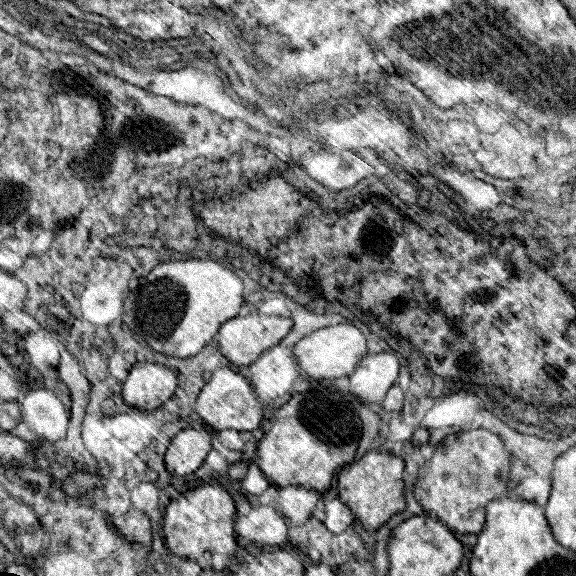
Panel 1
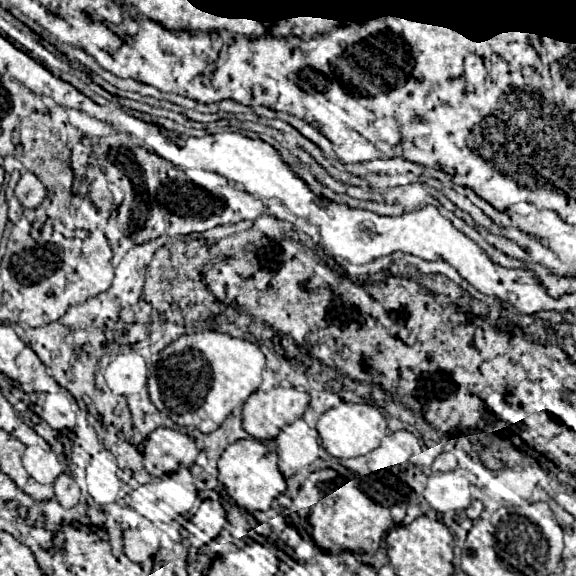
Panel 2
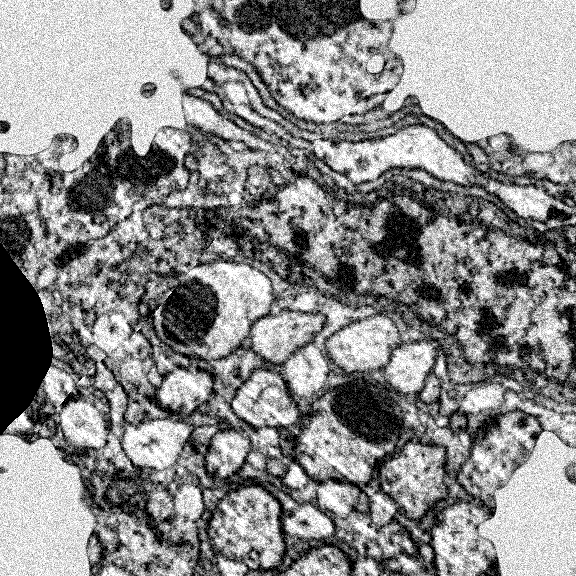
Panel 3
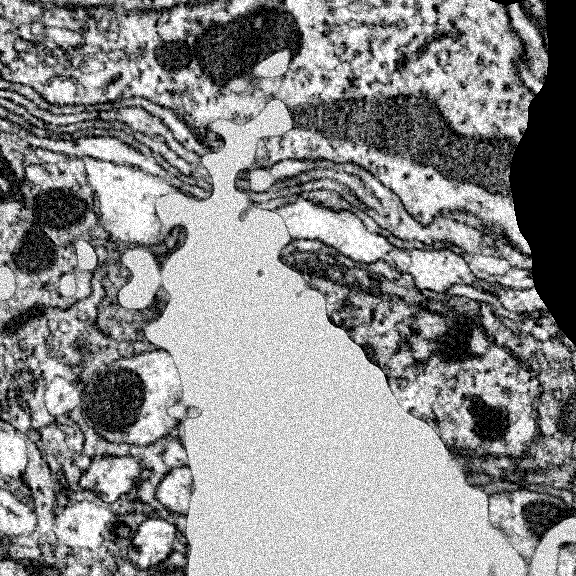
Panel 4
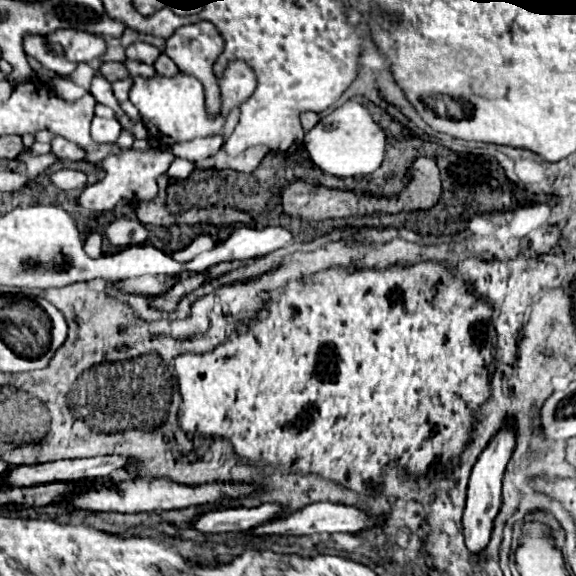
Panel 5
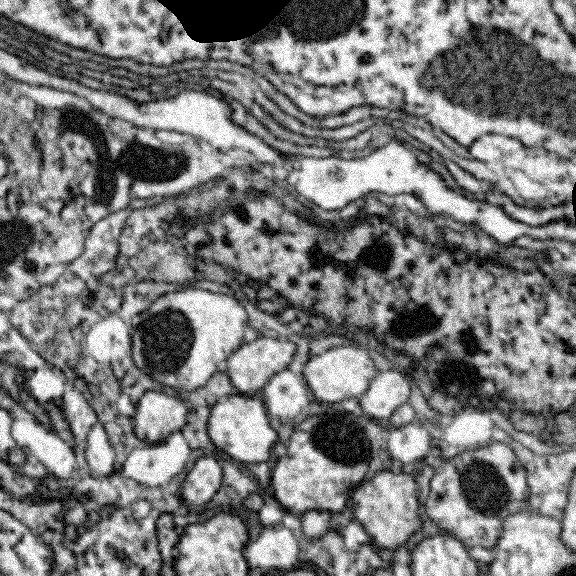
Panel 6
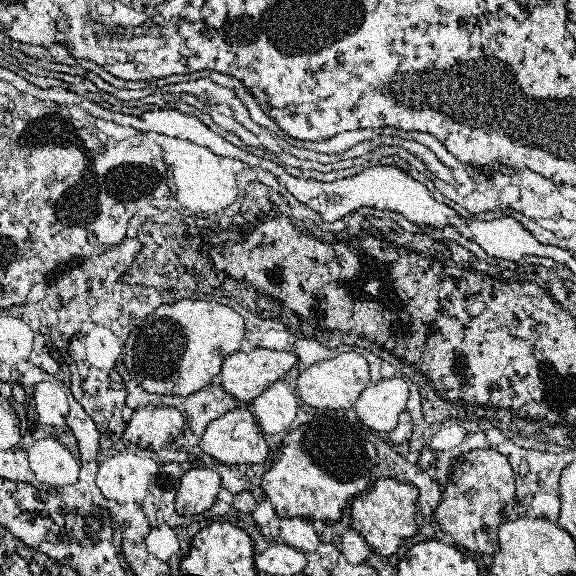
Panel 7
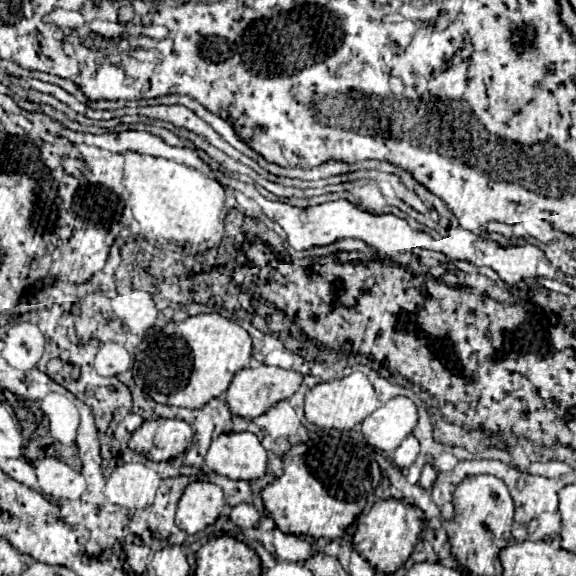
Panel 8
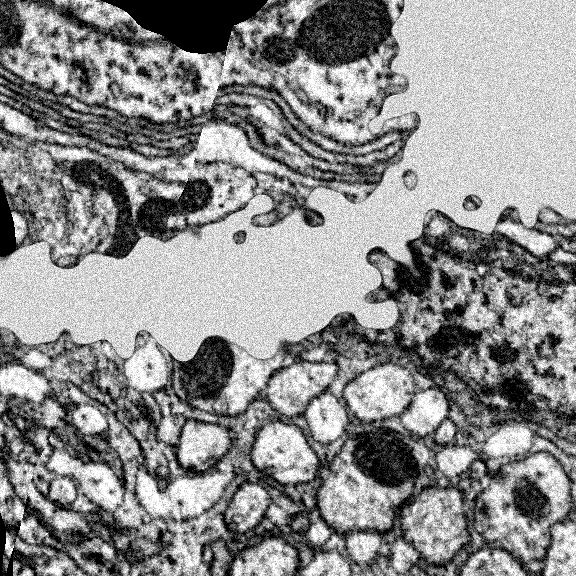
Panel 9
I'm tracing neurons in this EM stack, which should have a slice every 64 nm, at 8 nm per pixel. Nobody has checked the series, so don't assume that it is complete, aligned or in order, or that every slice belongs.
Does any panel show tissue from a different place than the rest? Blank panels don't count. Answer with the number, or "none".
5

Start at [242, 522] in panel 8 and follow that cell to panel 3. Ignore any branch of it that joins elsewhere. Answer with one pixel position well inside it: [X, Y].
[277, 468]

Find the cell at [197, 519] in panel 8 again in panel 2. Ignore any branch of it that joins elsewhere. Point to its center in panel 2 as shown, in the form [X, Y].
[208, 522]

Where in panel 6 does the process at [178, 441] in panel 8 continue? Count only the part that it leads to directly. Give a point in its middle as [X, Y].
[157, 414]

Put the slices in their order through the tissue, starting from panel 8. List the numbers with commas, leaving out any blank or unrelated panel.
8, 4, 7, 3, 1, 9, 6, 2

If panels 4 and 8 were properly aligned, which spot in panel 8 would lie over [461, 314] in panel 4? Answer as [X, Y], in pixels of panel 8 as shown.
[540, 305]

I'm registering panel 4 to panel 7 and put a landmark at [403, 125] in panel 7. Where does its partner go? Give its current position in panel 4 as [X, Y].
[338, 153]

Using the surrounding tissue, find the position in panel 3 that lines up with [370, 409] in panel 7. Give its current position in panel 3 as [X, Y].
[399, 374]

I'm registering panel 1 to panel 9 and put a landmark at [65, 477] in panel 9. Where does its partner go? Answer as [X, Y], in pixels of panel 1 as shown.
[11, 401]

